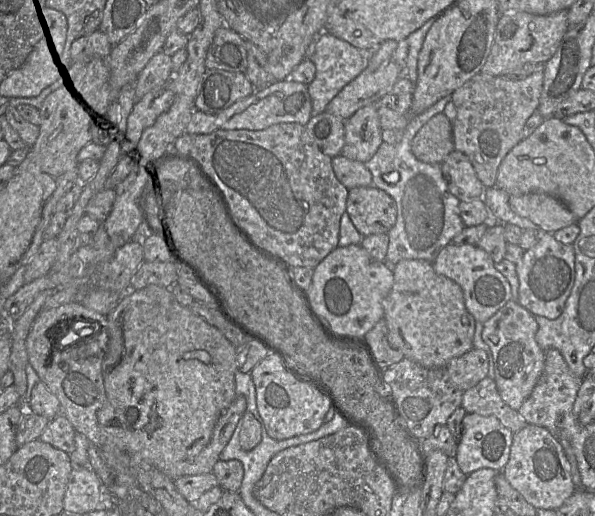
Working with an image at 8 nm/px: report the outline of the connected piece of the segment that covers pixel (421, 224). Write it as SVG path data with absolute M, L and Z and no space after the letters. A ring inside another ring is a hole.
M406 127L397 144L383 141L374 156L364 163L372 174L372 186L385 191L396 202L396 222L387 233L389 245L384 261L391 271L404 259L420 259L433 264L439 252L465 228L459 215L460 200L448 189L441 165L421 162L412 153L411 142L419 129L410 132ZM391 172L399 174L399 180L394 184L386 182L387 174Z

